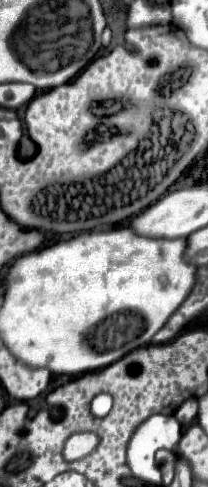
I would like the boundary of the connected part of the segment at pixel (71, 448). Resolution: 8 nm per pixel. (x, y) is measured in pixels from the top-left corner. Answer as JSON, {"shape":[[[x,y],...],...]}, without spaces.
{"shape":[[[76,432],[66,440],[62,454],[64,454],[66,460],[78,460],[78,458],[84,458],[86,454],[90,454],[96,446],[98,446],[98,436],[96,434]]]}

